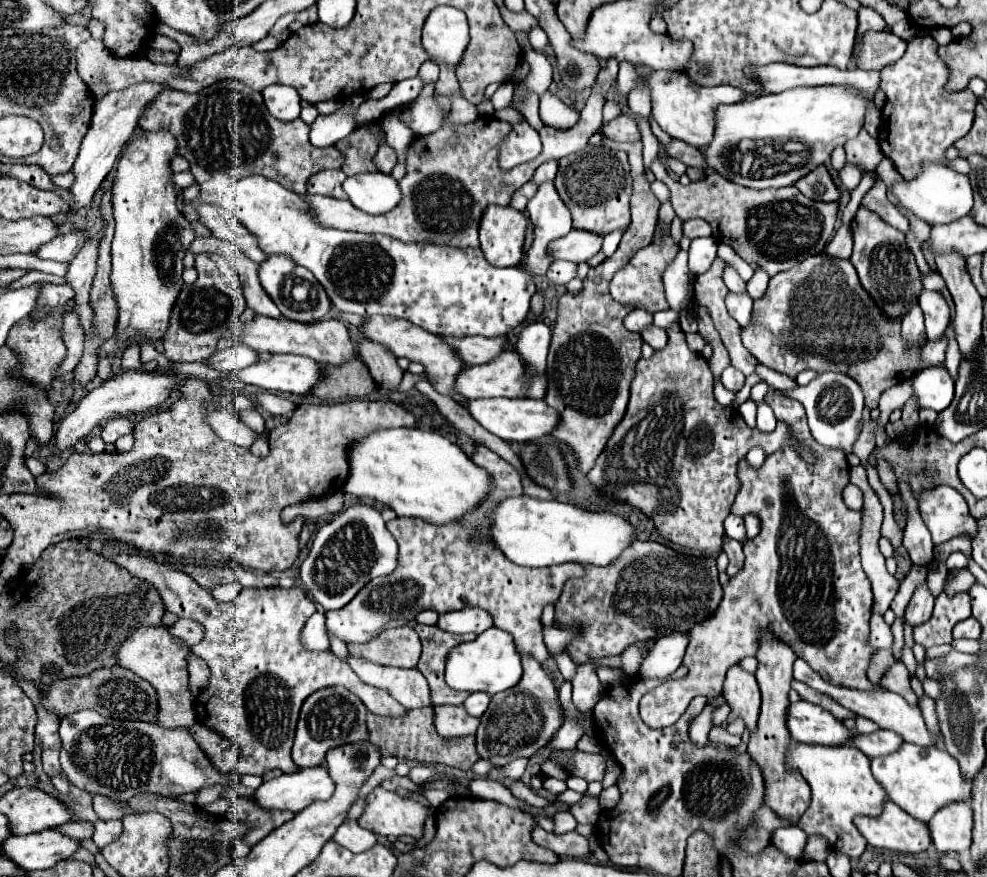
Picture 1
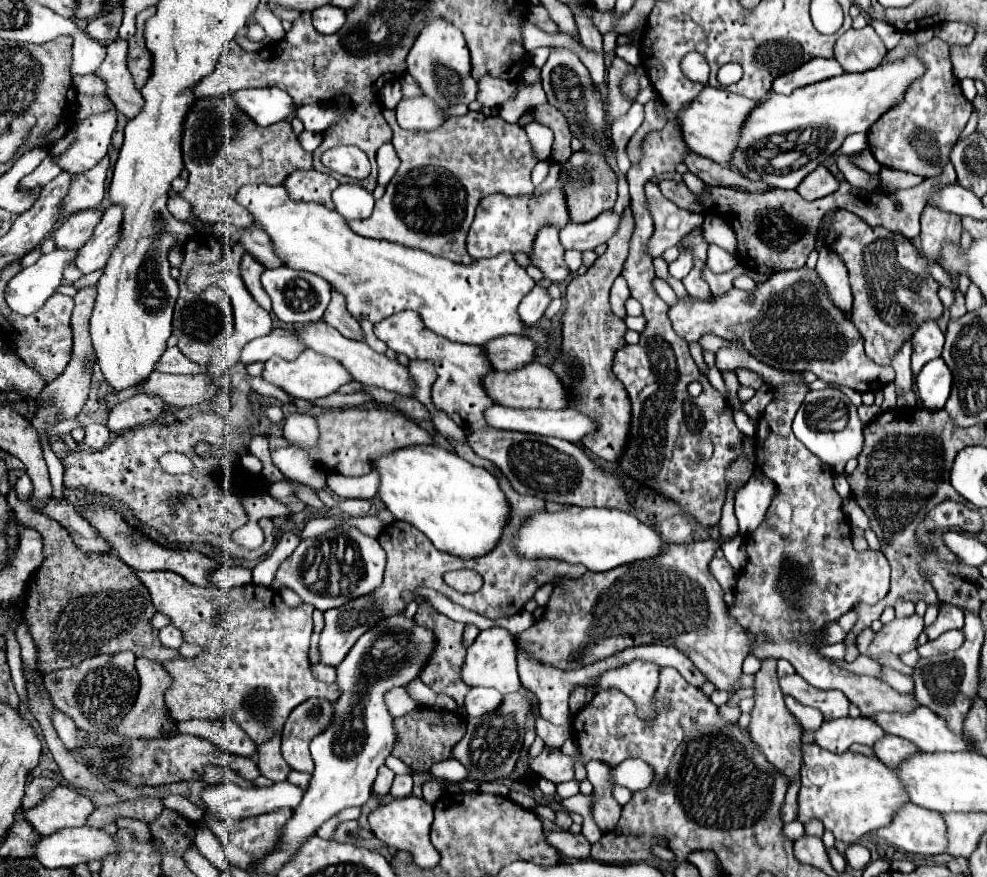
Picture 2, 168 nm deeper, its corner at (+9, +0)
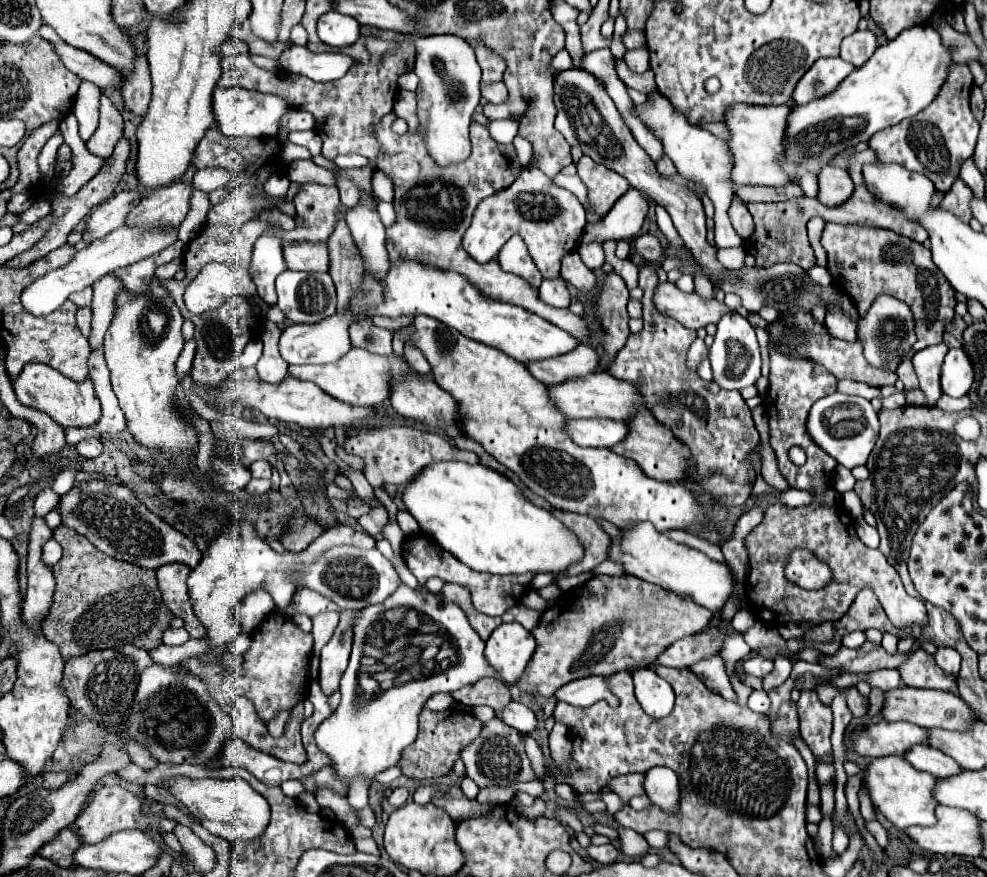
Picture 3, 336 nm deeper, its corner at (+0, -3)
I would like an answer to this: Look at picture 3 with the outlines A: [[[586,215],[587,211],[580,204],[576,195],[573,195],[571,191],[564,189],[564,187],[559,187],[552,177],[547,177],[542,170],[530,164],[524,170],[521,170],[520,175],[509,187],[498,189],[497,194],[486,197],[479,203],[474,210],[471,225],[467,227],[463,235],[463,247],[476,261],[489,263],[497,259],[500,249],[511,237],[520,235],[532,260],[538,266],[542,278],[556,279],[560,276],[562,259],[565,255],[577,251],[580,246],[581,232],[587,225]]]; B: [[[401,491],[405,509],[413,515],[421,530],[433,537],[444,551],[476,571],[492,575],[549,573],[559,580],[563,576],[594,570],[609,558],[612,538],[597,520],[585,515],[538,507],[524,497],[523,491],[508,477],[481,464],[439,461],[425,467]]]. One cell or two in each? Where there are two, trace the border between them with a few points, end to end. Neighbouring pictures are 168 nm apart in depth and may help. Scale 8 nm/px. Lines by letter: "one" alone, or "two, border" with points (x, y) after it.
A: one
B: two, border (552, 511), (580, 540), (584, 550), (583, 556), (566, 571), (568, 574)

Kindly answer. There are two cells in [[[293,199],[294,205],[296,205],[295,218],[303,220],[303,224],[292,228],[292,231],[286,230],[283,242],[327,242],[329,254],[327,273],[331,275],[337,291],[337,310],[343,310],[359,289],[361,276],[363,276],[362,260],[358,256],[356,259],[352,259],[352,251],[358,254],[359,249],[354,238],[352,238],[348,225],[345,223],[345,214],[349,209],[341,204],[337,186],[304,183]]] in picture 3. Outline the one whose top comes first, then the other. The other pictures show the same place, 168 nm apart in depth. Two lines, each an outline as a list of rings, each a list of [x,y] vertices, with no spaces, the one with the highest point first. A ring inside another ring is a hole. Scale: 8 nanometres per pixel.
[[[304,183],[293,199],[294,205],[296,205],[295,218],[303,220],[303,224],[292,228],[292,231],[286,230],[283,242],[327,242],[330,234],[334,232],[337,223],[336,211],[339,210],[341,204],[338,187],[319,185],[318,183]]]
[[[340,204],[337,213],[337,223],[334,232],[327,239],[328,271],[337,291],[337,310],[343,310],[351,302],[355,292],[361,285],[363,266],[360,257],[352,259],[352,251],[358,254],[359,249],[352,238],[345,214],[349,209]]]

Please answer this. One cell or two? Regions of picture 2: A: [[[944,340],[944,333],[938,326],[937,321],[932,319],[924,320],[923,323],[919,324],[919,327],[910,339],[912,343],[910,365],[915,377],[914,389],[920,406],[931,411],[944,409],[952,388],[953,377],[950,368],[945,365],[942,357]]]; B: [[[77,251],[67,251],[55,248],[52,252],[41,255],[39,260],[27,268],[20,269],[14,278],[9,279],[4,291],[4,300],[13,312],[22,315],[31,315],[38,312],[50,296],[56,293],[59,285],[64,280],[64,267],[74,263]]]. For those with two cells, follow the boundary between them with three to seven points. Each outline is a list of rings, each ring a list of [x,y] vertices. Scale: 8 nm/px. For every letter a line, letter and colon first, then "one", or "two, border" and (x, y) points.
A: two, border (941, 357), (931, 359), (916, 374), (915, 378)
B: one

